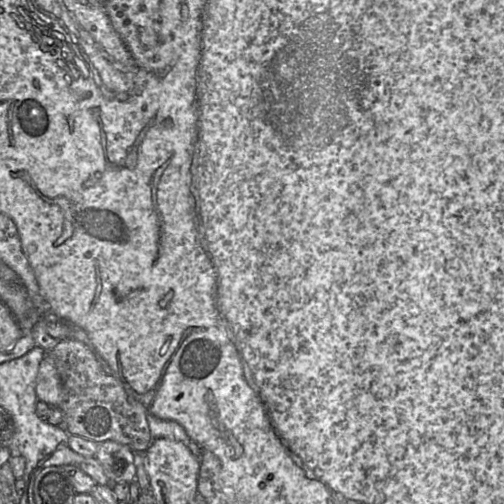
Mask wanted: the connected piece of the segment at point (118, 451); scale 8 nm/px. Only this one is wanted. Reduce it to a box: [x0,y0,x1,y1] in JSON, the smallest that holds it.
[95,440,136,484]

